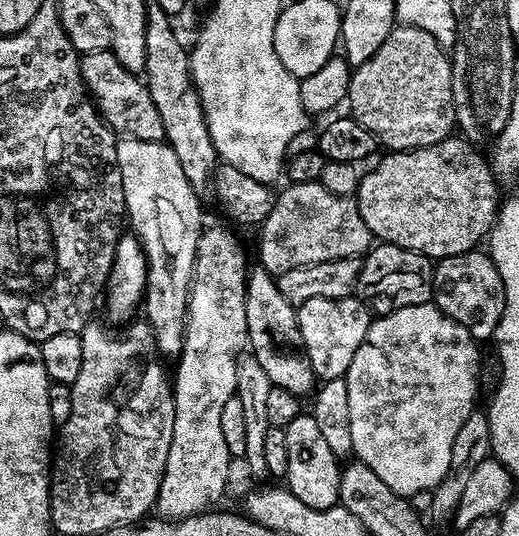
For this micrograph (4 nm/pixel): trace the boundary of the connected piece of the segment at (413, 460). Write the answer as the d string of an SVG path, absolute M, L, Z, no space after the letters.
M432 302L423 305L411 305L403 309L395 309L389 315L374 318L367 329L367 337L363 345L355 353L355 361L351 361L349 371L345 374L347 381L347 397L349 398L348 412L351 413L351 438L354 441L352 454L360 462L376 473L379 481L387 485L387 489L394 491L396 495L410 497L423 490L433 490L447 477L447 469L451 467L451 448L455 445L455 437L463 426L463 421L478 406L477 403L477 370L481 367L481 355L477 352L478 340L463 325L459 325L451 317L447 317Z

